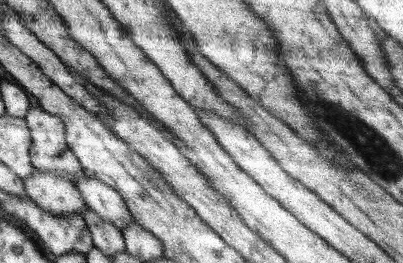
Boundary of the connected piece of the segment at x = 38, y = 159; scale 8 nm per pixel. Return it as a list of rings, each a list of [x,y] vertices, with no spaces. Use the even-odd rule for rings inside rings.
[[[31,107],[24,120],[30,128],[32,139],[32,148],[30,148],[31,165],[41,173],[53,174],[76,186],[77,182],[85,177],[85,174],[79,160],[71,151],[70,145],[67,144],[66,124],[63,120],[56,115],[50,115],[48,111],[44,111],[40,107]]]

